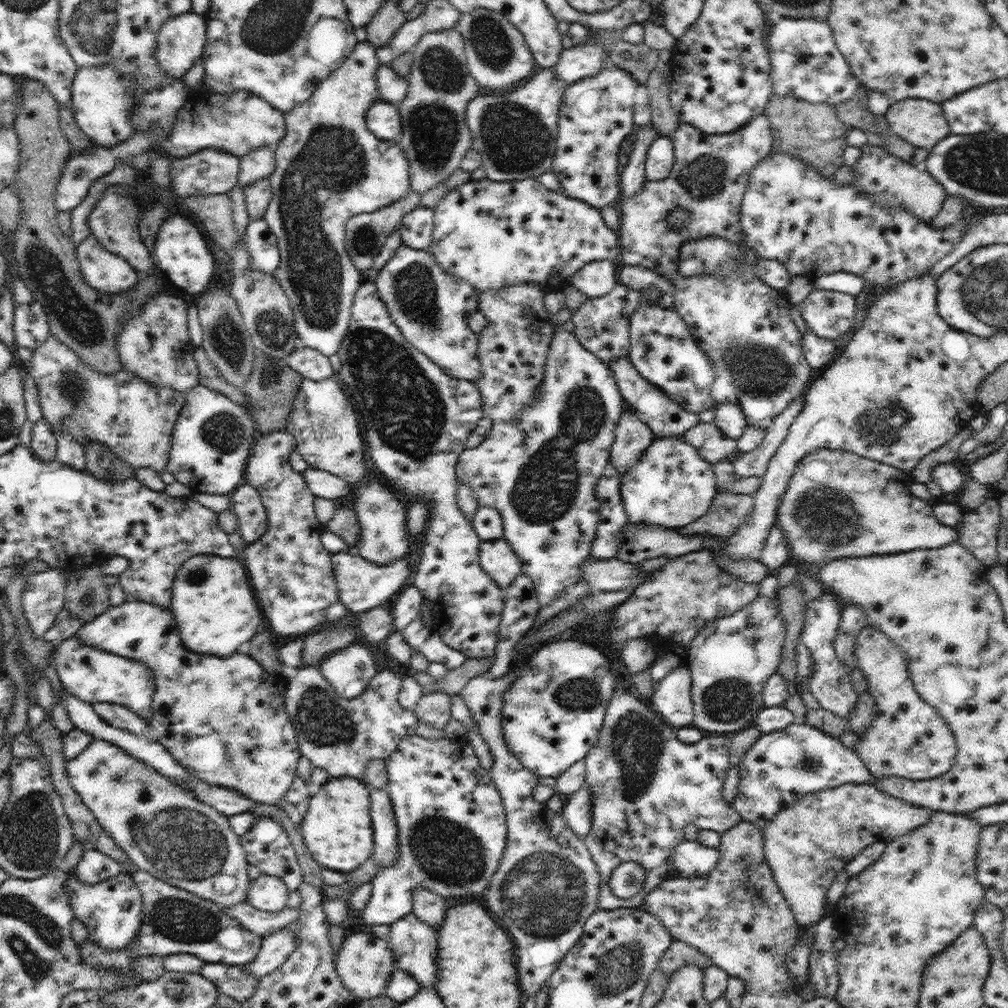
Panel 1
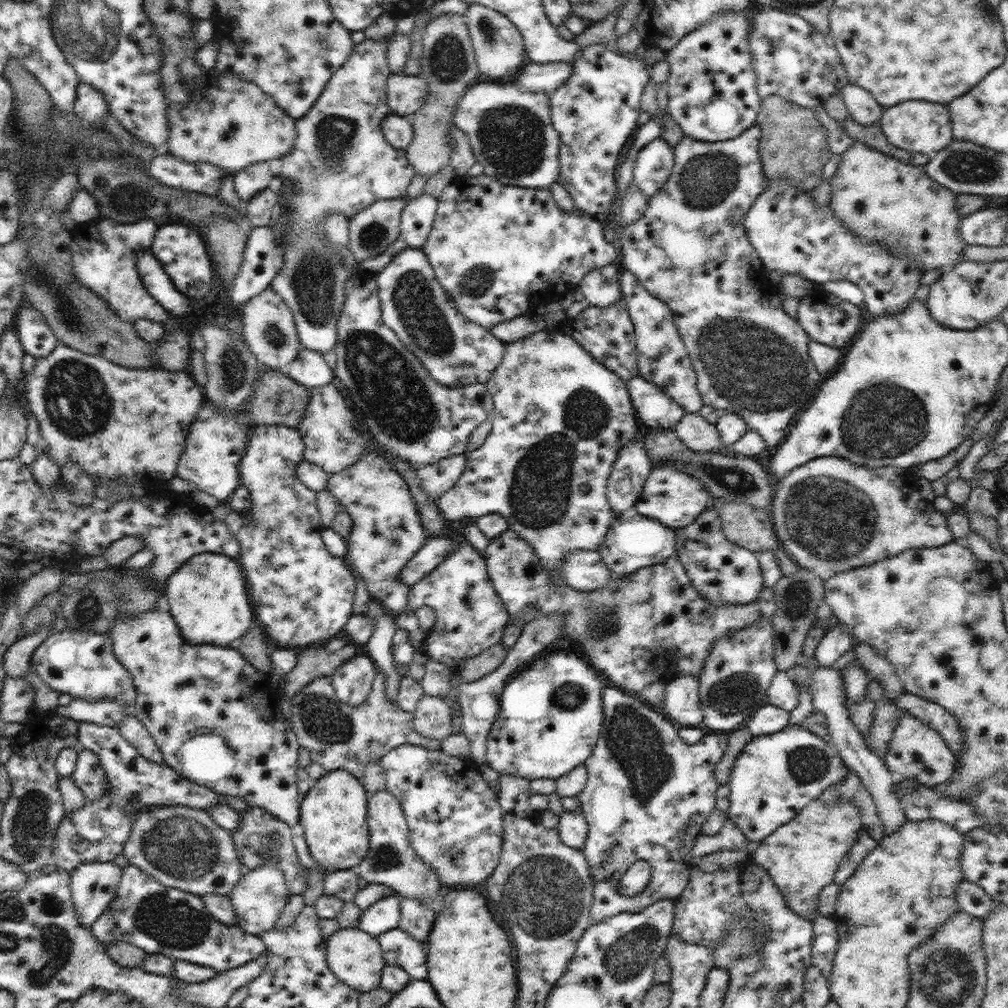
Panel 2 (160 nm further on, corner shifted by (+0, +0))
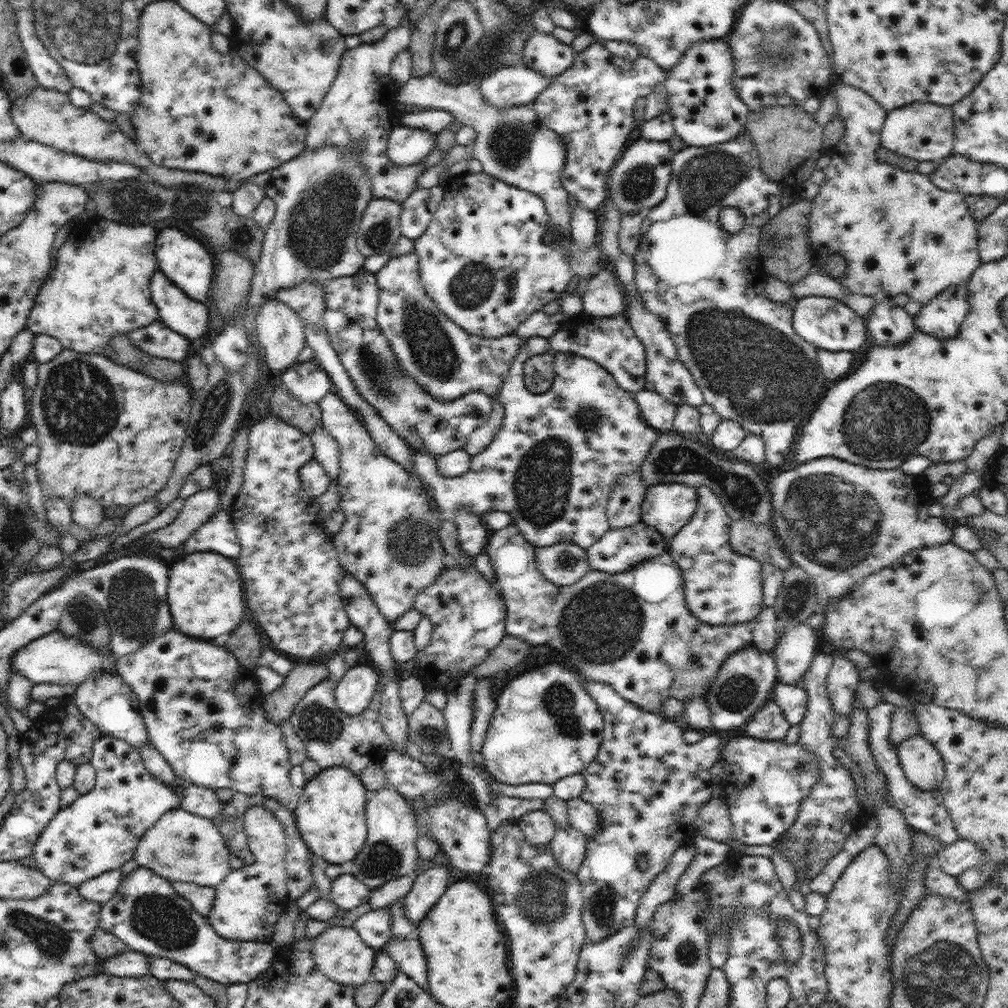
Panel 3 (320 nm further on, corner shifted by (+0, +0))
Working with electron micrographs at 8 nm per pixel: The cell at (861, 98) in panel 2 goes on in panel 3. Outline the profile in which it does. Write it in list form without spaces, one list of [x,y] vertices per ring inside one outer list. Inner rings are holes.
[[[836,81],[833,89],[837,100],[838,113],[843,118],[845,123],[845,133],[837,142],[836,151],[837,157],[832,158],[828,168],[825,170],[824,182],[820,185],[818,194],[813,198],[812,210],[807,215],[807,243],[810,253],[813,257],[813,266],[815,271],[822,272],[822,264],[818,258],[825,258],[827,254],[839,254],[846,261],[847,276],[836,278],[837,281],[844,287],[847,286],[853,294],[861,294],[866,296],[874,296],[876,292],[882,290],[889,292],[892,296],[897,294],[907,294],[910,300],[917,300],[920,304],[930,302],[935,296],[947,290],[950,286],[958,286],[959,284],[967,284],[972,273],[982,263],[982,257],[979,254],[979,238],[977,221],[970,210],[968,210],[966,195],[964,193],[952,192],[938,188],[929,176],[916,171],[906,171],[903,168],[882,162],[877,156],[877,150],[881,144],[881,130],[887,115],[887,112],[871,97],[870,94],[854,88],[842,81]]]

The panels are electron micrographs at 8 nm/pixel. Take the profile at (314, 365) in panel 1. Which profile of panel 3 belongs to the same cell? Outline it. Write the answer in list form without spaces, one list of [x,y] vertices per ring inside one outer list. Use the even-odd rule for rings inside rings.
[[[313,359],[295,362],[284,371],[281,382],[302,405],[318,403],[332,390],[328,373]]]

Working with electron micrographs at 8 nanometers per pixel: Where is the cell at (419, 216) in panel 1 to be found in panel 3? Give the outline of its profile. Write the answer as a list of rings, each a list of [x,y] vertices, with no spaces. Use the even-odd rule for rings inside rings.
[[[444,185],[418,187],[401,203],[401,233],[415,242],[424,234],[430,224],[432,215],[436,213],[444,194]]]

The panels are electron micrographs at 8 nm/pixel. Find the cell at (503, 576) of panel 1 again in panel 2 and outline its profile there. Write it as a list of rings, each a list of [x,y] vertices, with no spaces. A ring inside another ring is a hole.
[[[508,528],[499,537],[490,541],[483,556],[490,580],[502,599],[509,618],[523,616],[523,620],[528,623],[539,615],[561,612],[565,616],[562,636],[569,636],[572,642],[582,644],[590,664],[608,683],[622,691],[641,694],[644,687],[660,682],[666,684],[679,674],[700,676],[713,642],[718,642],[729,632],[736,632],[754,624],[761,617],[755,602],[730,606],[711,604],[695,590],[684,566],[674,555],[663,563],[637,570],[631,577],[612,578],[609,585],[604,585],[598,590],[582,592],[566,583],[556,586],[538,556],[528,546],[528,542],[518,537],[516,532]]]

